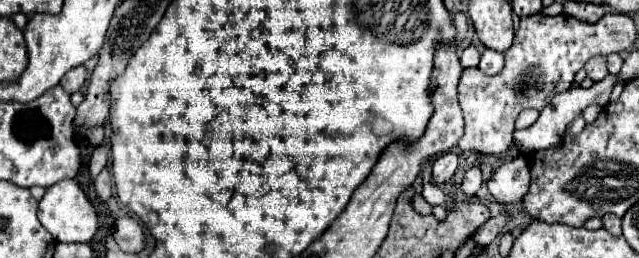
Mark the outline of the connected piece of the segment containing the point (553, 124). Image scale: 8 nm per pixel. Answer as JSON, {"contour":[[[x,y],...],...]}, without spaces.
{"contour":[[[607,75],[603,81],[593,83],[593,87],[589,87],[589,89],[571,87],[571,91],[555,95],[553,101],[549,103],[549,107],[541,111],[541,115],[539,115],[539,119],[537,119],[535,125],[531,125],[531,127],[527,127],[527,129],[523,129],[523,131],[515,131],[515,139],[517,139],[517,143],[521,145],[521,149],[523,149],[525,153],[531,153],[531,151],[537,151],[537,149],[553,147],[553,145],[563,137],[567,125],[575,119],[577,113],[583,113],[583,109],[589,107],[589,105],[601,105],[601,107],[605,107],[605,105],[609,103],[613,83],[615,83],[615,75]]]}

